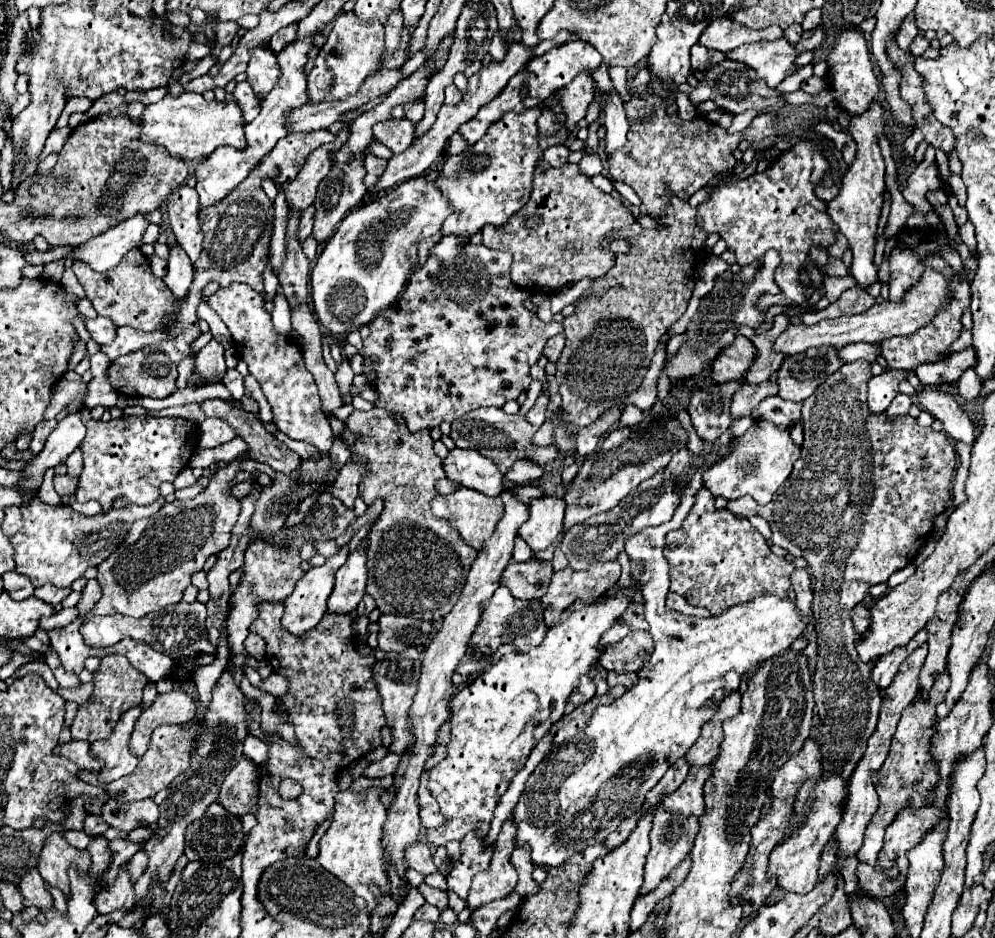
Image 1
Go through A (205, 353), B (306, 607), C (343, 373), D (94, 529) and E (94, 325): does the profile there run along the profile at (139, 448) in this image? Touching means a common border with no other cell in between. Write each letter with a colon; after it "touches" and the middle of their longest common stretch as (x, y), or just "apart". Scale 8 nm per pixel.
A: apart
B: apart
C: apart
D: touches (144, 505)
E: apart

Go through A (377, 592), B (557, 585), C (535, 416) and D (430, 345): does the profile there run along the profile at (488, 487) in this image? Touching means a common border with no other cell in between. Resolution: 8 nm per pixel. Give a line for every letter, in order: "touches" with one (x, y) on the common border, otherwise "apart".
A: touches (444, 468)
B: apart
C: apart
D: apart

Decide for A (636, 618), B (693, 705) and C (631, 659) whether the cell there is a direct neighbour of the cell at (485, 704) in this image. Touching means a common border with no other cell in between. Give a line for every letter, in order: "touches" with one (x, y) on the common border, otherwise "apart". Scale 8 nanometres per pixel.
A: touches (625, 611)
B: touches (643, 571)
C: touches (600, 654)

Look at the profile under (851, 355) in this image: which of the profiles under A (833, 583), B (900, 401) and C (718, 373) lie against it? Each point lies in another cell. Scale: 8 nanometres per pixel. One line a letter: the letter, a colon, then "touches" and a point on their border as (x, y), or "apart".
A: touches (858, 359)
B: apart
C: apart

